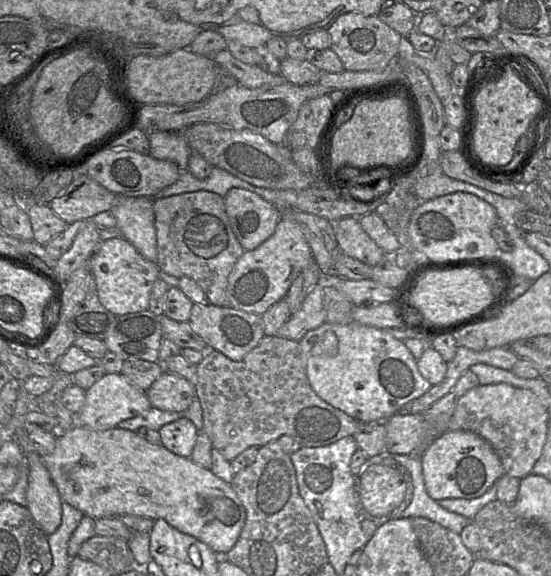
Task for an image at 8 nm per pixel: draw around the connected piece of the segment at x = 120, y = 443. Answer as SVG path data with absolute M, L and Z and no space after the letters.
M76 424L68 431L58 432L53 453L41 459L62 502L93 519L123 515L163 519L179 532L203 542L219 556L225 556L233 548L245 523L245 508L229 483L190 458L151 444L133 431L119 427L99 431Z

